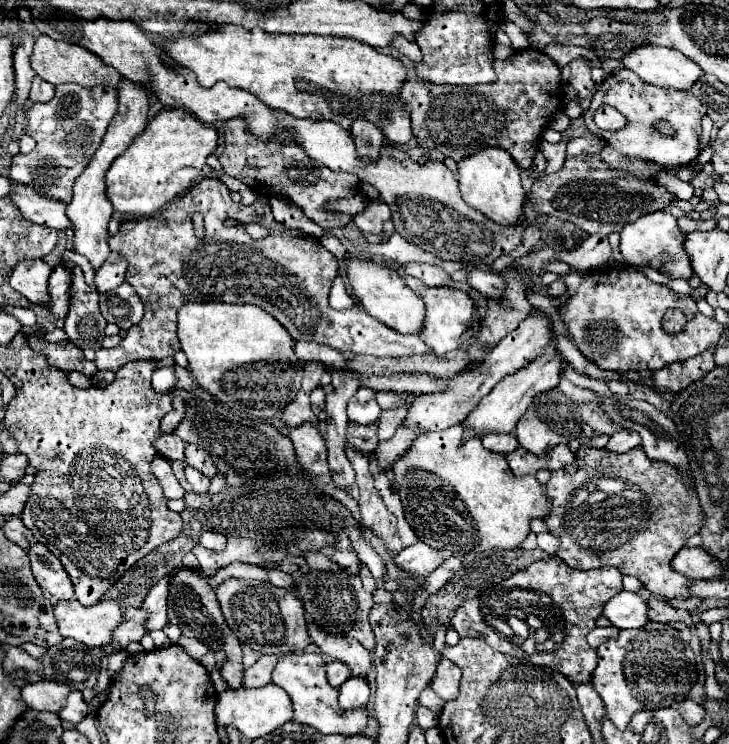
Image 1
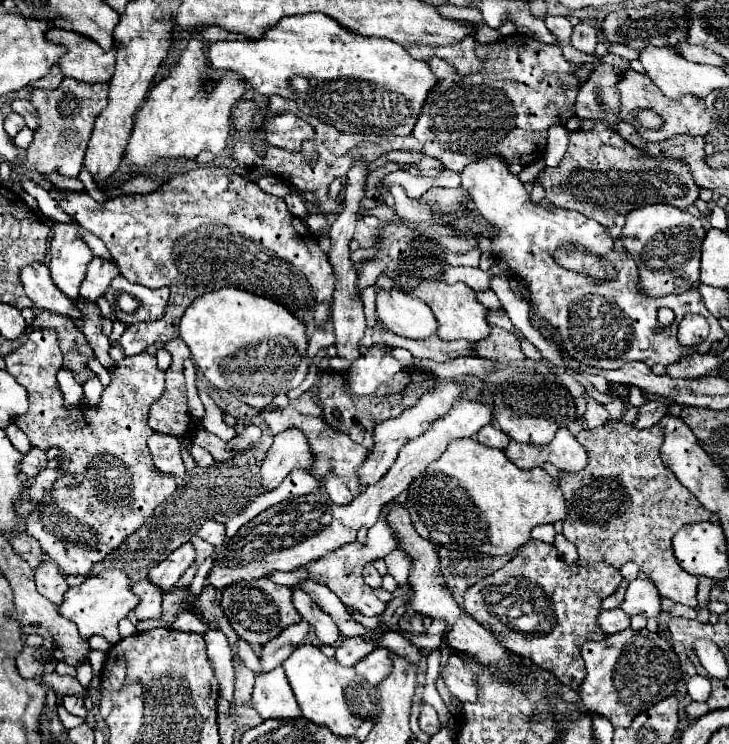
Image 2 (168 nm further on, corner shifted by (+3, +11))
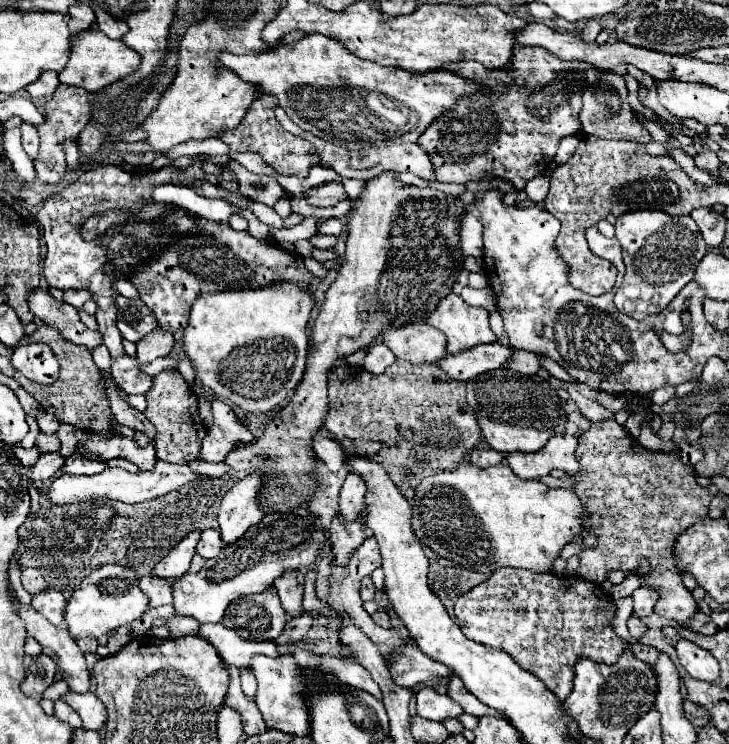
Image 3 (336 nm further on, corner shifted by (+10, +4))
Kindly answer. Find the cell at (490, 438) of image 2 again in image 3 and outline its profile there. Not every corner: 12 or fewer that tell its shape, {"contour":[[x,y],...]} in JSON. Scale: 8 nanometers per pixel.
{"contour":[[475,448],[471,464],[489,468],[503,462],[503,454],[493,448]]}

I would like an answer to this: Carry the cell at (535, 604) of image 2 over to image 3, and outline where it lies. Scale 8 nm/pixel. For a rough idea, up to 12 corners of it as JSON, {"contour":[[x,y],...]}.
{"contour":[[497,570],[455,602],[467,638],[561,702],[579,658],[655,648],[613,632],[599,584]]}

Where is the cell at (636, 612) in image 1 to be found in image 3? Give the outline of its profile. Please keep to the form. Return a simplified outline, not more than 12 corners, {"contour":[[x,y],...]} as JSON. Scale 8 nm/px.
{"contour":[[651,588],[633,592],[633,614],[643,618],[653,612],[657,592]]}

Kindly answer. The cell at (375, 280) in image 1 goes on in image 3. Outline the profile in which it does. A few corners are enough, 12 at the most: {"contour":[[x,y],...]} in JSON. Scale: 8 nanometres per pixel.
{"contour":[[429,324],[387,328],[383,342],[409,364],[439,364],[445,336]]}

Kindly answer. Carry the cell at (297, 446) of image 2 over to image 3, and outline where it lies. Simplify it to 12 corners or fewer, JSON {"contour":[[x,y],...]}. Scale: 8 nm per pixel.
{"contour":[[261,474],[225,494],[217,522],[225,546],[265,514]]}

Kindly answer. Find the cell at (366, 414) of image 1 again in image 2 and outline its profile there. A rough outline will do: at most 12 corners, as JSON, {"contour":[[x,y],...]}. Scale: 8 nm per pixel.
{"contour":[[374,345],[348,369],[354,397],[376,393],[402,365]]}

